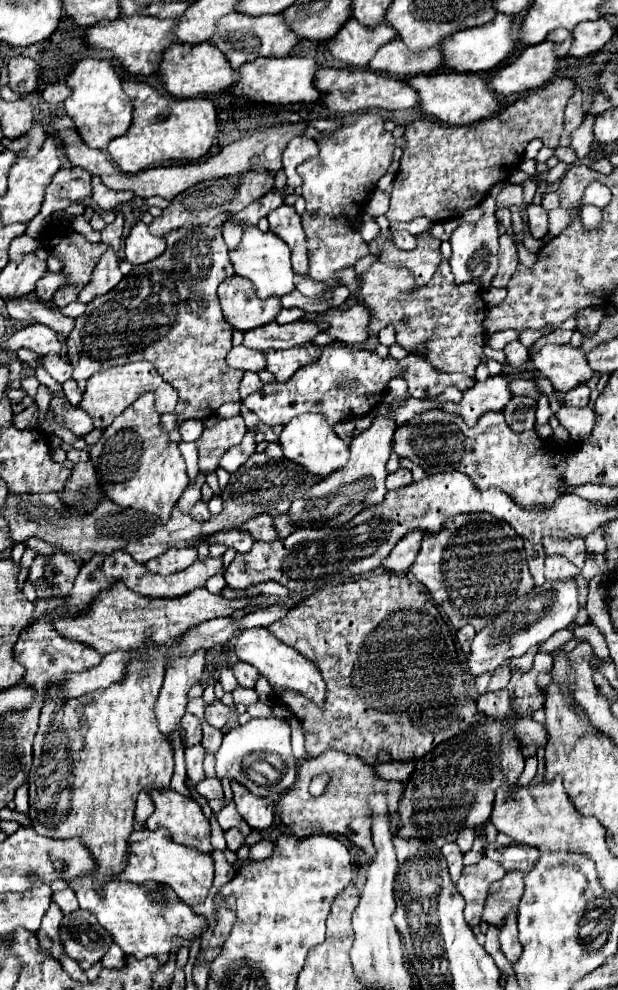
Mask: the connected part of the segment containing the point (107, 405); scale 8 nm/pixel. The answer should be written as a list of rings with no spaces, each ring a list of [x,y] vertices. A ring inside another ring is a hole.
[[[132,362],[132,364],[124,364],[124,366],[116,366],[116,368],[108,368],[108,370],[102,370],[98,374],[94,374],[90,380],[88,380],[88,386],[84,390],[84,396],[82,396],[82,402],[80,402],[80,408],[84,412],[88,412],[94,420],[94,428],[108,428],[112,424],[112,420],[122,414],[138,396],[142,396],[144,392],[154,392],[156,394],[156,410],[160,414],[166,414],[166,412],[174,412],[176,408],[176,402],[178,402],[178,396],[176,396],[176,390],[162,378],[158,376],[156,368],[148,362]]]

